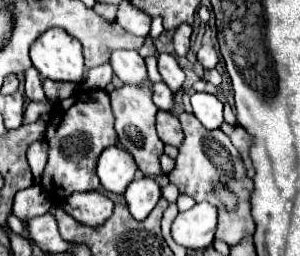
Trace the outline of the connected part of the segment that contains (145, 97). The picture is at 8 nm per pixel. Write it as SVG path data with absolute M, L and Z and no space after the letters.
M143 81L141 85L123 85L115 91L111 91L109 97L111 97L113 115L115 115L115 131L119 135L121 145L133 155L133 159L143 175L161 175L157 157L163 153L163 143L155 131L157 107L153 103L151 83Z

